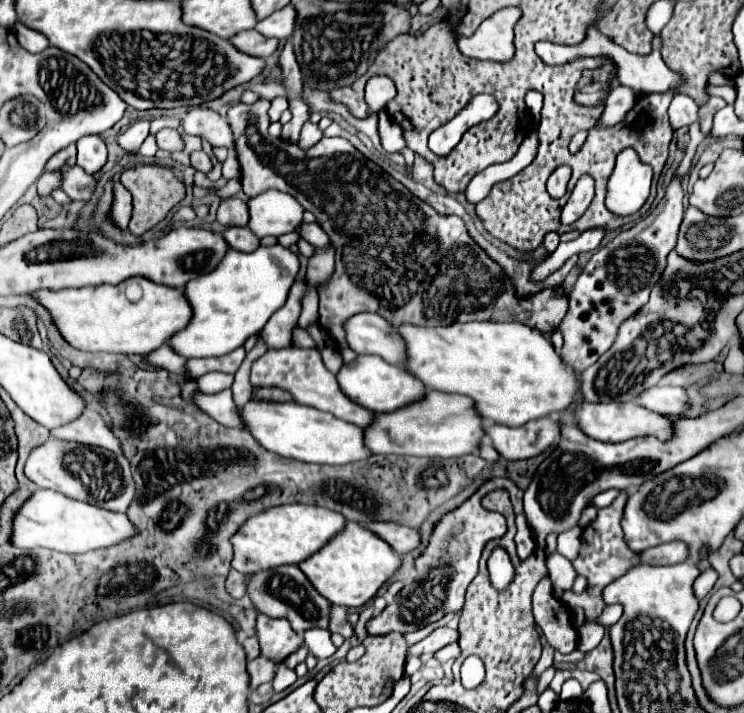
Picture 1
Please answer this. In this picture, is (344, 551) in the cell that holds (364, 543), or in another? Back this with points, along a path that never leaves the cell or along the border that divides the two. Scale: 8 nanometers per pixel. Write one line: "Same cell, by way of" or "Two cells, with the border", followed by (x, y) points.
Same cell, by way of (354, 547)

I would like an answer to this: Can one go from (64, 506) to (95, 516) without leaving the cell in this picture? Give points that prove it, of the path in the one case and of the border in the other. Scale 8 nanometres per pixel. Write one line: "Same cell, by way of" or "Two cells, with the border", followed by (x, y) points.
Same cell, by way of (80, 511)

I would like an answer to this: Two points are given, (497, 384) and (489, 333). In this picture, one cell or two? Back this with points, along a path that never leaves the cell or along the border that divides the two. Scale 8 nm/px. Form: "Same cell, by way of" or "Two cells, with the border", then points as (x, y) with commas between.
Same cell, by way of (493, 359)

